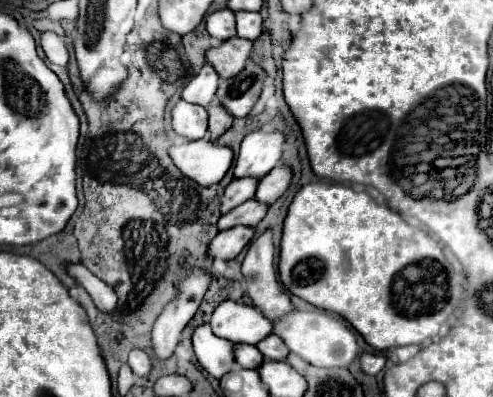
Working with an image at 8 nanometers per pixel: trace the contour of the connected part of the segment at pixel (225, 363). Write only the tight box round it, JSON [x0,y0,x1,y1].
[192,325,236,379]

